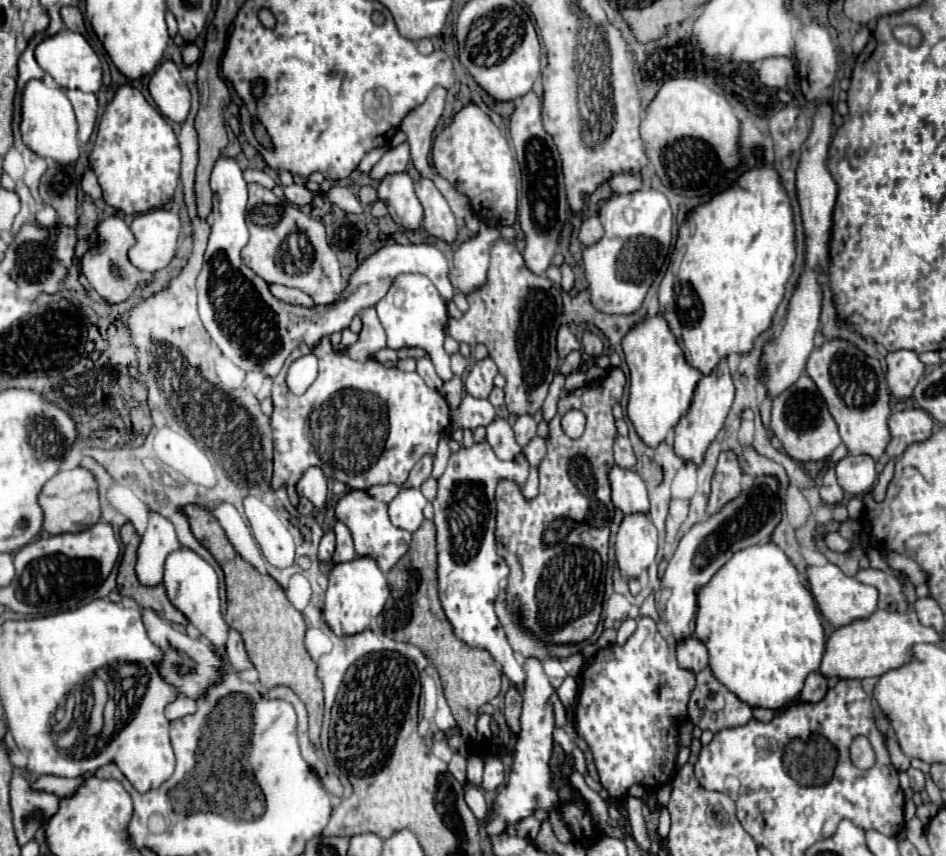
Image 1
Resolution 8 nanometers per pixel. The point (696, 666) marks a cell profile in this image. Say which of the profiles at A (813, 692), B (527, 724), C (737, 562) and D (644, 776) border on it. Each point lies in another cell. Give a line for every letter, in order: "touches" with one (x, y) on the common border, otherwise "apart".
A: apart
B: apart
C: touches (705, 648)
D: touches (679, 665)

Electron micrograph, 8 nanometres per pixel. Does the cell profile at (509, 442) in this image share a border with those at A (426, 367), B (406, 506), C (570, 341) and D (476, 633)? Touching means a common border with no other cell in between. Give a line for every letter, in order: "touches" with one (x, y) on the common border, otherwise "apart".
A: apart
B: apart
C: apart
D: touches (497, 456)

